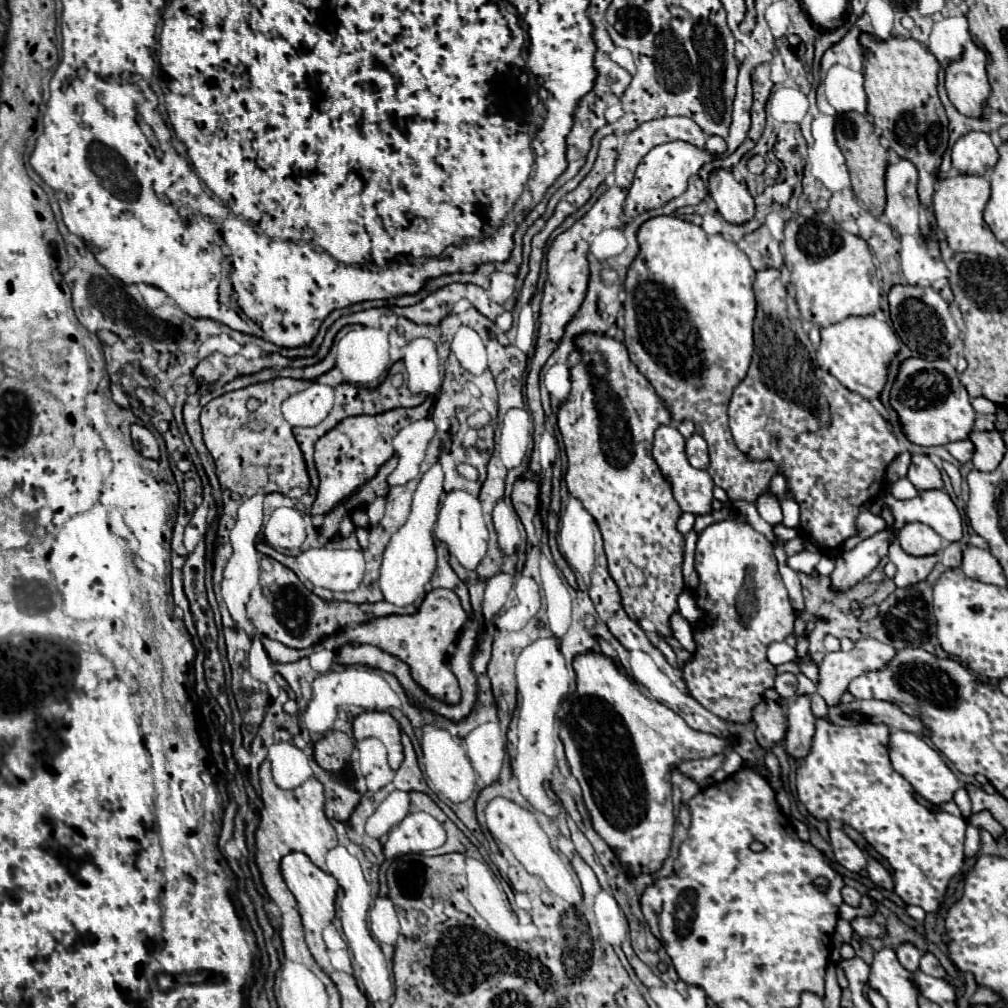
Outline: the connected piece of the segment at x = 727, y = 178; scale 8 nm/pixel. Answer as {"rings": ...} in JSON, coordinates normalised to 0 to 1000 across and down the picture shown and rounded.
{"rings":[[[707,170],[703,176],[703,193],[711,203],[711,211],[727,223],[747,217],[749,199],[737,182],[731,182],[725,170]]]}

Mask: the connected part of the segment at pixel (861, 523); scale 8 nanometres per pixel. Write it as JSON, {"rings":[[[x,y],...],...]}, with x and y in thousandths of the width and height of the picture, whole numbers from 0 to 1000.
{"rings":[[[856,505],[852,510],[852,515],[850,515],[850,523],[852,523],[852,529],[850,529],[848,533],[840,535],[840,537],[836,539],[836,543],[834,543],[834,547],[842,547],[842,545],[848,543],[854,535],[866,531],[868,527],[874,527],[874,525],[878,523],[878,517],[875,512],[867,511]]]}

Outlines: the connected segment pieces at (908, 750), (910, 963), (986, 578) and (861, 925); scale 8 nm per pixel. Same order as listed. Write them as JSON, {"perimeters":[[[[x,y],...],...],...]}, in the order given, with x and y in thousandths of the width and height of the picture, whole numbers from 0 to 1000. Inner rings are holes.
{"perimeters":[[[[888,725],[888,727],[884,727],[884,733],[882,733],[882,751],[884,751],[886,763],[890,767],[894,767],[904,777],[904,781],[916,793],[920,793],[926,799],[934,799],[934,797],[943,795],[945,789],[947,789],[947,785],[951,783],[951,773],[938,759],[938,755],[934,753],[934,749],[926,741],[922,741],[908,727],[902,727],[902,725]]],[[[894,936],[888,943],[890,943],[890,949],[892,949],[892,955],[900,963],[908,963],[912,959],[912,951],[914,951],[916,945],[906,936]]],[[[959,543],[955,547],[953,564],[957,566],[959,572],[963,572],[967,576],[983,578],[983,580],[989,580],[989,582],[997,582],[995,564],[991,563],[991,557],[979,545]]],[[[848,910],[844,914],[844,920],[856,932],[860,932],[860,930],[874,930],[876,928],[876,920],[870,918],[868,914],[862,914],[862,910]]]]}

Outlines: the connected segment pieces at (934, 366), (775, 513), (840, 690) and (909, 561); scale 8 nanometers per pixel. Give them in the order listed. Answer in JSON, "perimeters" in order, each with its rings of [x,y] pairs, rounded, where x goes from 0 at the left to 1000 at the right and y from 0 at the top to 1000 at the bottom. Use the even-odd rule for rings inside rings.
{"perimeters":[[[[898,356],[884,386],[884,402],[894,414],[898,432],[910,441],[939,441],[943,438],[957,438],[965,428],[967,406],[963,404],[963,394],[953,382],[951,370],[939,356]]],[[[757,489],[749,498],[751,506],[755,513],[765,519],[765,521],[773,521],[777,511],[775,511],[775,501],[771,499],[769,493],[763,493],[761,489]]],[[[852,634],[846,638],[842,648],[820,648],[813,662],[811,688],[820,695],[820,699],[832,697],[846,672],[856,666],[870,666],[876,658],[884,656],[884,650],[888,650],[888,644],[870,634]]],[[[890,537],[884,539],[884,547],[882,547],[882,555],[888,559],[890,563],[890,570],[888,570],[888,580],[890,582],[904,582],[912,576],[916,576],[928,557],[930,557],[930,551],[922,551],[922,553],[906,553],[906,551],[900,551],[892,541]]]]}

